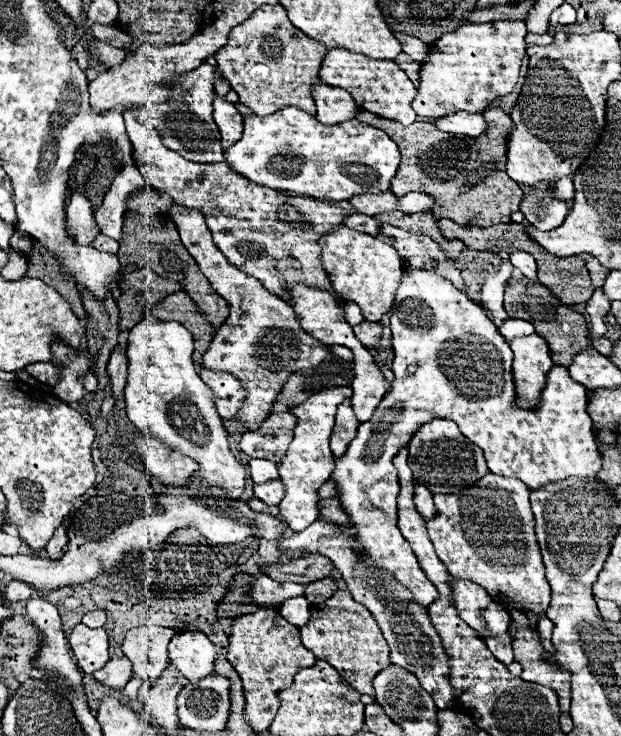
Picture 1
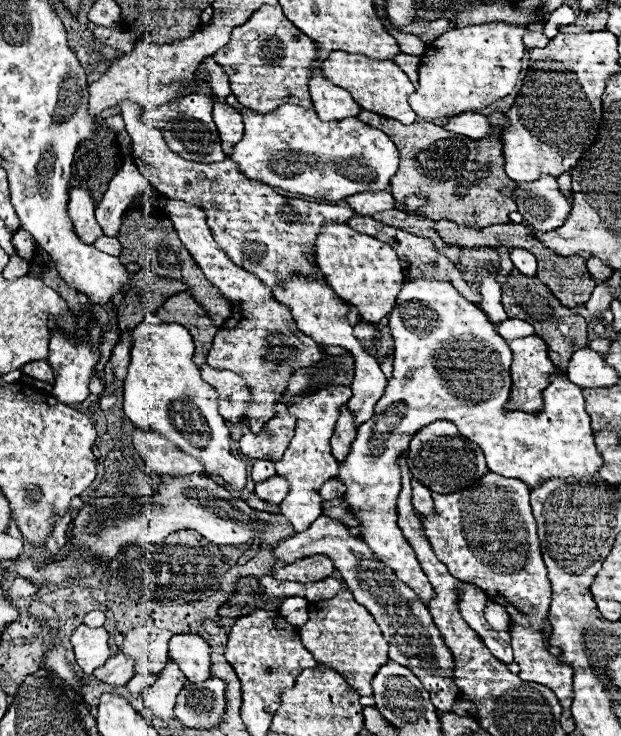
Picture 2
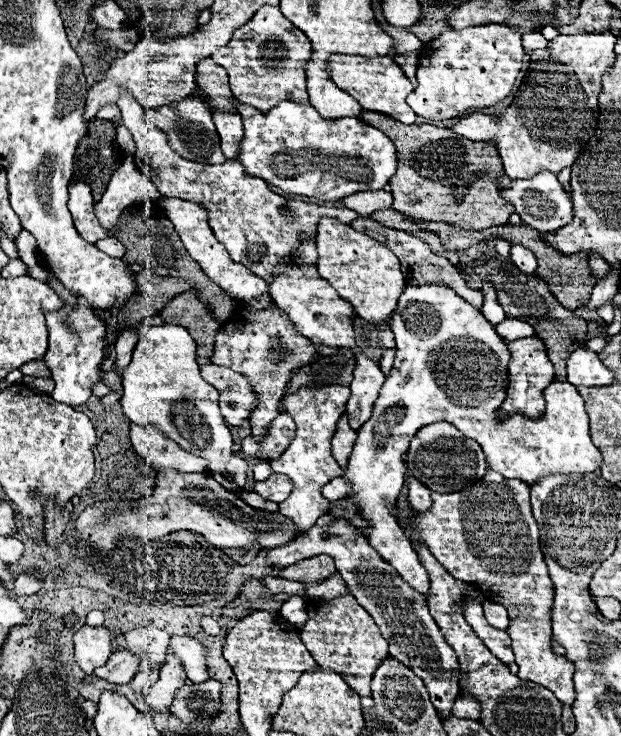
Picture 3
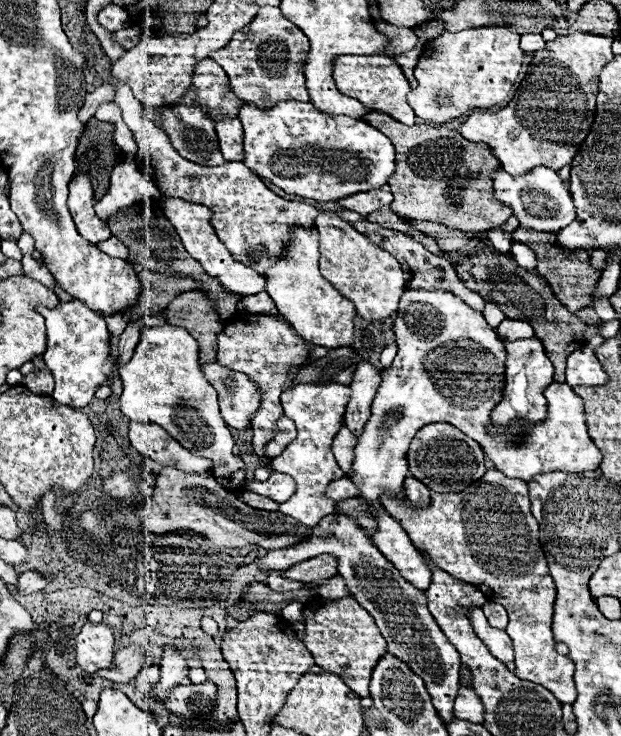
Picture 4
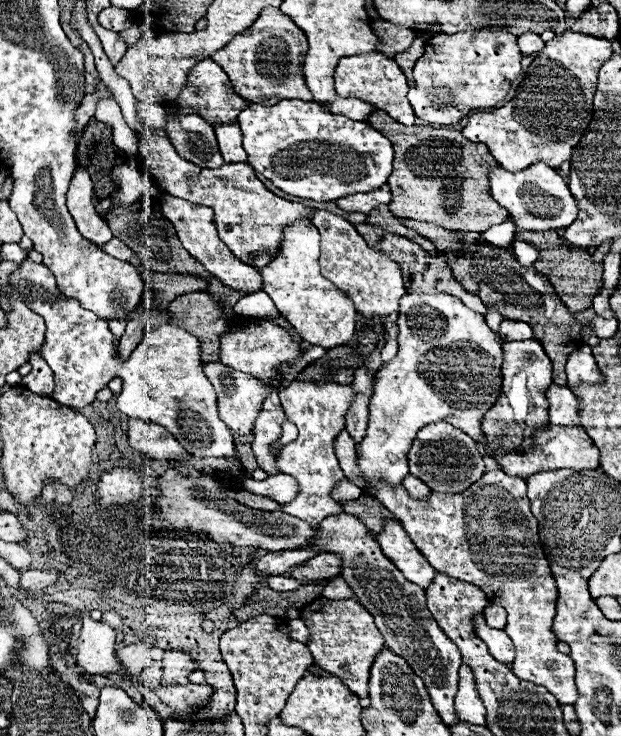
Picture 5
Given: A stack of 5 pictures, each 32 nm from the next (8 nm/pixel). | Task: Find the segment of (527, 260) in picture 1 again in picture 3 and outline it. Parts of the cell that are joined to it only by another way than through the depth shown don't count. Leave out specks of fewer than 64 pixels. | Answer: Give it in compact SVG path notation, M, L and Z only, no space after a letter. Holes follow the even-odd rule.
M512 246L510 250L512 262L522 270L522 272L534 272L536 270L536 258L528 248L522 246Z

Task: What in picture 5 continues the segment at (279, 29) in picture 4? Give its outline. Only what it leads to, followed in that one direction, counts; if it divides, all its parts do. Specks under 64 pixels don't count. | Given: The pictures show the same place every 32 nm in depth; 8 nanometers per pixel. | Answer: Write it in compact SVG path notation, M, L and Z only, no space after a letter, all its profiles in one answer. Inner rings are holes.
M266 8L246 32L236 34L222 50L214 52L210 58L224 68L236 92L248 102L276 104L280 100L312 100L302 74L306 52L308 42L304 32L278 8Z

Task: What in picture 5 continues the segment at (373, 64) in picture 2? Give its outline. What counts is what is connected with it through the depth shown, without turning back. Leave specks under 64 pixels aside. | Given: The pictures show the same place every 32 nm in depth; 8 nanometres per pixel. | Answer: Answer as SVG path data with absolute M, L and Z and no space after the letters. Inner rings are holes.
M372 52L372 54L358 54L358 56L348 56L342 58L336 66L334 72L334 84L336 84L336 94L342 98L362 98L370 104L374 104L378 110L384 110L388 116L392 116L396 122L404 124L404 126L412 126L416 116L412 106L408 104L408 82L402 74L402 70L398 68L398 64L380 54L380 52Z

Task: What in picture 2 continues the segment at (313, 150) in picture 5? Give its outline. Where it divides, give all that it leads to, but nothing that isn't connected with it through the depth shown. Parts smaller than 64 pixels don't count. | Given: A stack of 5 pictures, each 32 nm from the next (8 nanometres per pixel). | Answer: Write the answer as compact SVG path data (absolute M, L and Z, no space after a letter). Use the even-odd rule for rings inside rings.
M236 104L236 110L240 110L244 116L244 138L236 144L230 160L234 160L240 166L240 170L248 174L248 178L262 180L268 186L310 196L322 202L338 202L358 192L386 190L390 178L398 170L400 158L394 142L382 130L368 126L358 118L322 122L312 108L304 108L298 104L282 104L270 114L258 114L242 104Z

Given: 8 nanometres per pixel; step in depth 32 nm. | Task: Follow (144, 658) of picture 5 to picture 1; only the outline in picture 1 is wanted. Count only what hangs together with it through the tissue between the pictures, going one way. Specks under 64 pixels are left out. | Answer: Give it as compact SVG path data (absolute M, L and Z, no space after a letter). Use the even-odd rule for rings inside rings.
M122 656L122 658L110 658L106 662L106 666L100 668L100 670L96 670L92 676L98 682L110 686L110 688L124 688L132 674L134 674L132 662L126 656Z

